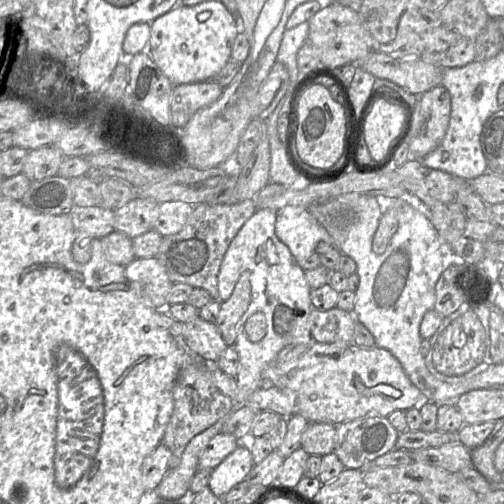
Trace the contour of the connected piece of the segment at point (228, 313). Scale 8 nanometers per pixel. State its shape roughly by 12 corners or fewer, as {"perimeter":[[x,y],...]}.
{"perimeter":[[244,271],[215,325],[227,346],[251,303],[249,271]]}

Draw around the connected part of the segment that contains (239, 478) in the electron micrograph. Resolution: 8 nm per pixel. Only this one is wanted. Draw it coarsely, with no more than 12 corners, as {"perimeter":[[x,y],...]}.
{"perimeter":[[245,440],[210,472],[208,487],[223,498],[254,465]]}

